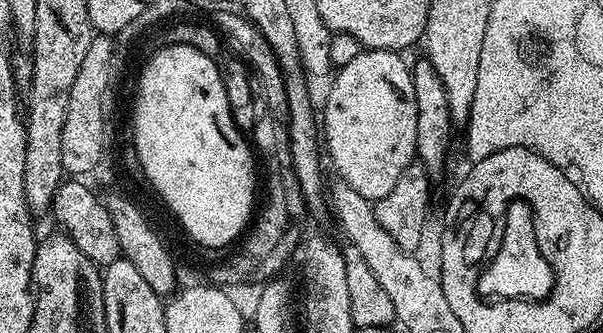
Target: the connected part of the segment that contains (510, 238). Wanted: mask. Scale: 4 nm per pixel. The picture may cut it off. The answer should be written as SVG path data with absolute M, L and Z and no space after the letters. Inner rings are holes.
M514 200L503 218L501 246L489 267L479 275L479 294L484 298L499 297L505 300L546 300L554 284L555 275L537 246L535 216L524 200ZM514 264L528 264L531 268L518 272L511 268Z

